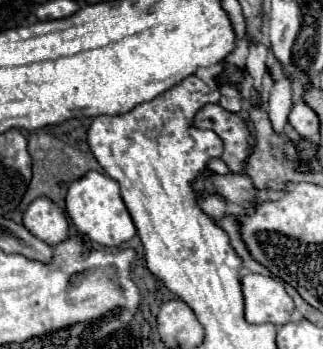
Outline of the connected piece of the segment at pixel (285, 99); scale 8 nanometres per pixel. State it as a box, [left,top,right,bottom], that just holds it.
[266,61,294,135]

